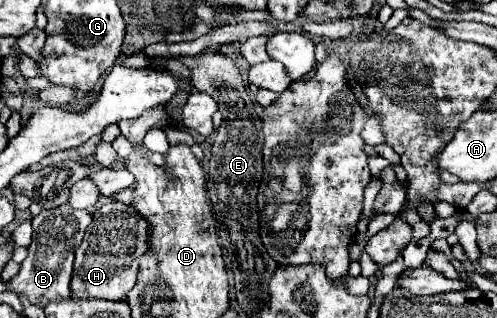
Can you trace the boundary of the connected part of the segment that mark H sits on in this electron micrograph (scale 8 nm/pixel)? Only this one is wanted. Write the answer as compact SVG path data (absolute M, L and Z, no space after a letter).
M110 202L92 214L92 224L86 228L84 240L76 250L72 292L78 298L104 298L104 300L124 300L136 284L138 262L148 250L150 226L134 206Z

